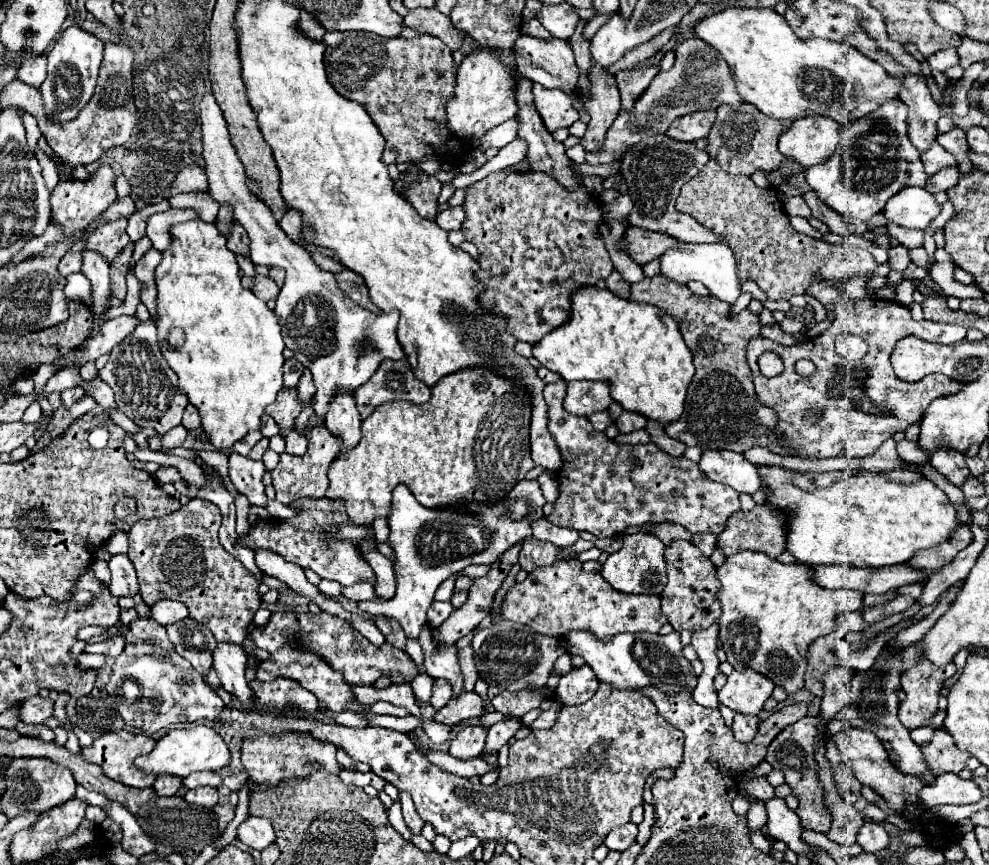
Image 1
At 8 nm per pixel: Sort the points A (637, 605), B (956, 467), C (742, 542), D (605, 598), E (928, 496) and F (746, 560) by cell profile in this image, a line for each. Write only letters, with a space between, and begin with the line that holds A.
A D
B
C
E
F

